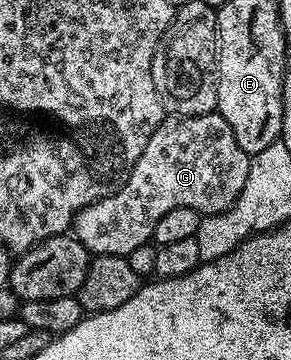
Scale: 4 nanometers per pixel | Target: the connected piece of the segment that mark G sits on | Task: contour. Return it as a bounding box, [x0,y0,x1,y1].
[73,111,252,258]

